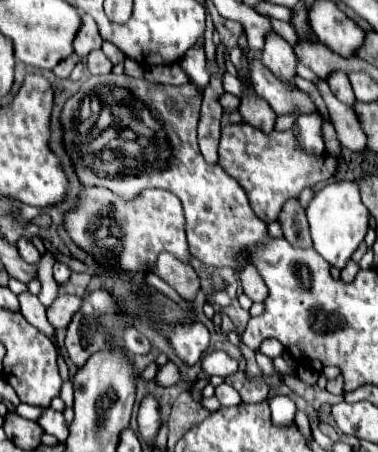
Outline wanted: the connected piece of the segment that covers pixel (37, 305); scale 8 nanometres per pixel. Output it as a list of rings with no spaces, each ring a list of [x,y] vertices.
[[[31,292],[19,294],[19,312],[33,324],[37,326],[37,330],[41,330],[43,334],[47,332],[49,338],[55,338],[55,328],[49,326],[47,318],[45,318],[45,306],[39,302],[39,298]]]

